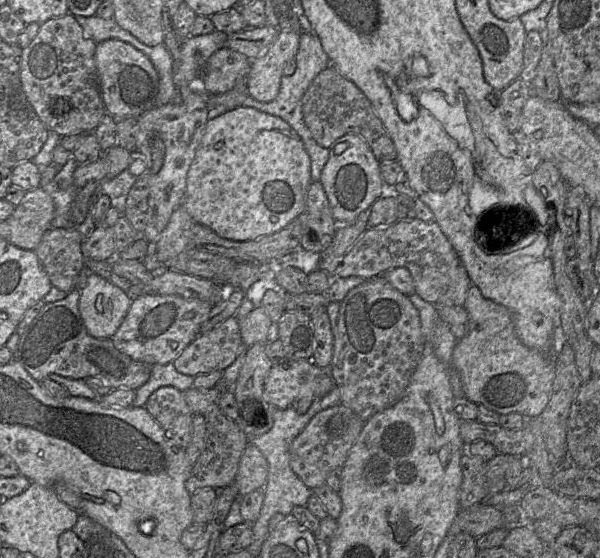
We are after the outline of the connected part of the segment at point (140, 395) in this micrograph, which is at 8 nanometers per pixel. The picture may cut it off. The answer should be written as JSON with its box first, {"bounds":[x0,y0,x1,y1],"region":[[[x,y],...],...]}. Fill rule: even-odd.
{"bounds":[132,363,194,406],"region":[[[172,363],[152,365],[148,381],[135,390],[136,396],[132,406],[145,406],[150,395],[160,387],[171,386],[183,392],[194,388],[193,385],[194,377],[179,373]]]}

